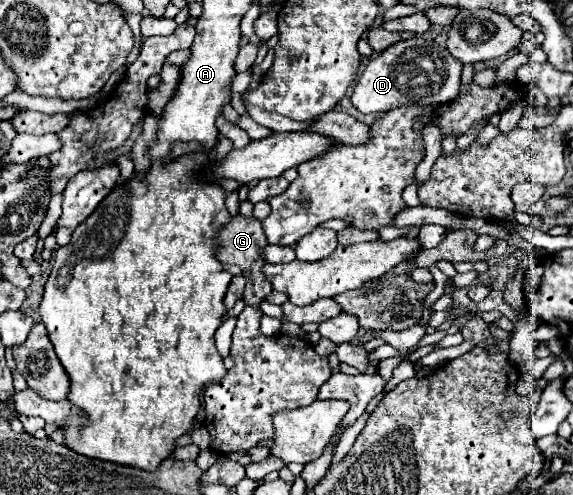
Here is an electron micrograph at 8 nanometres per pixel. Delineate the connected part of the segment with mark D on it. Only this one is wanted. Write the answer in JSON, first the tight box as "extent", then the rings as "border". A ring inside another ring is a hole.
{"extent":[350,36,462,114],"border":[[[414,36],[410,40],[400,40],[374,56],[358,76],[350,100],[354,108],[364,114],[382,114],[392,108],[412,104],[446,104],[460,92],[460,72],[462,64],[448,52],[448,48],[430,44],[422,36]]]}

